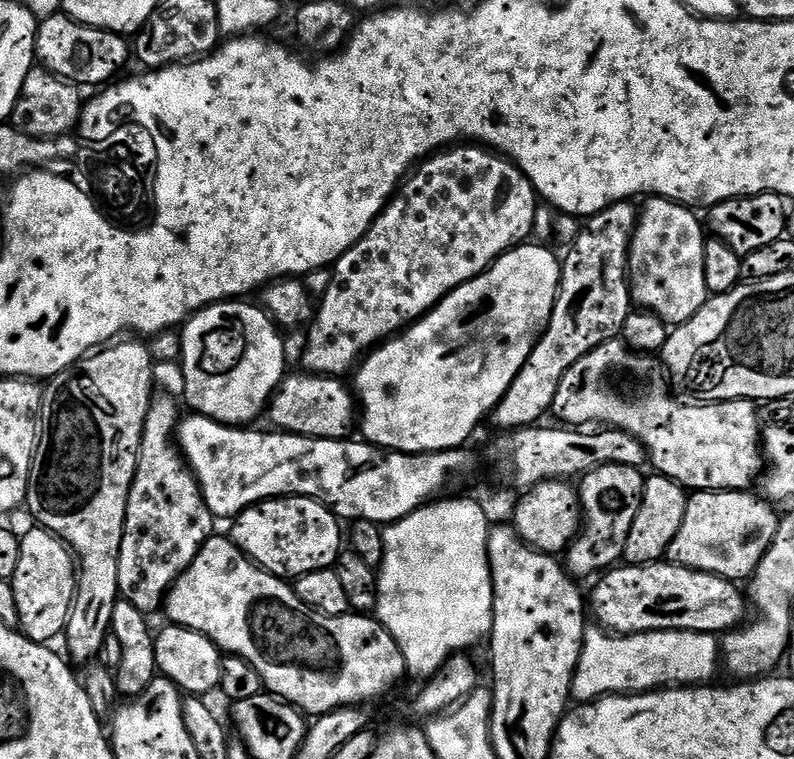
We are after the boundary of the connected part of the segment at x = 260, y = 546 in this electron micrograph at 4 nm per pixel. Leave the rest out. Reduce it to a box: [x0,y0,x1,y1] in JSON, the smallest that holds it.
[230,496,341,578]

